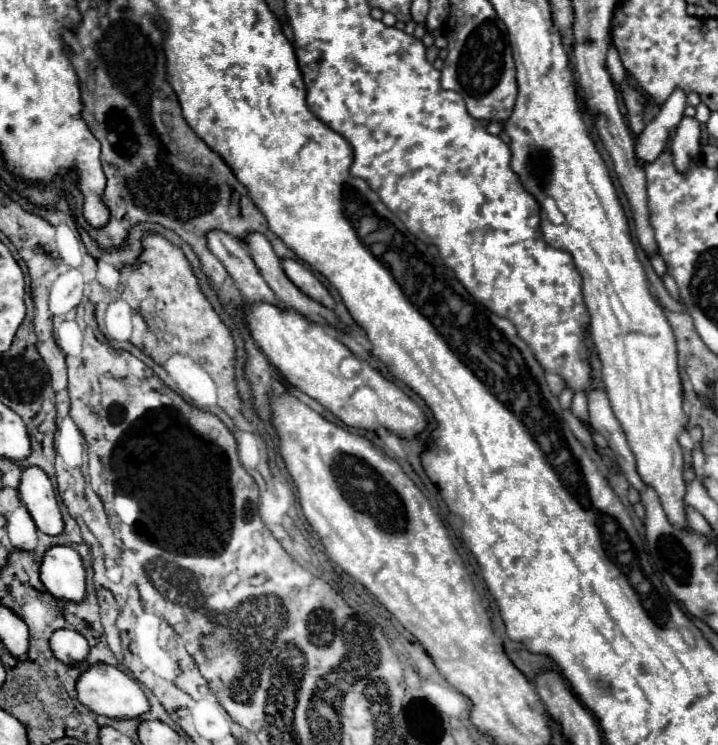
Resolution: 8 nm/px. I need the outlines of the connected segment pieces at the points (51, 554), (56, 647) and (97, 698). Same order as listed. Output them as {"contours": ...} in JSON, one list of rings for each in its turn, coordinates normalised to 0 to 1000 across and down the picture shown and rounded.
{"contours":[[[[77,733],[65,738],[57,757],[57,776],[77,803],[104,811],[118,805],[118,762],[113,746],[102,736]]],[[[79,846],[71,854],[71,872],[79,886],[85,886],[93,894],[104,894],[118,889],[124,878],[124,862],[116,851],[104,846]]],[[[138,891],[127,894],[121,902],[116,902],[110,907],[107,932],[110,932],[110,942],[116,948],[121,948],[127,956],[157,964],[157,966],[194,964],[210,953],[208,940],[205,940],[202,929],[196,926],[196,921],[160,894],[138,894]]]]}

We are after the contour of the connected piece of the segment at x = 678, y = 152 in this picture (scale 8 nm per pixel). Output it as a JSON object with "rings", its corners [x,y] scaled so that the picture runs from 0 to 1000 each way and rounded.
{"rings":[[[954,156],[935,188],[935,204],[940,209],[940,226],[946,231],[957,228],[962,212],[974,207],[976,201],[974,183],[976,183],[976,166],[968,158]]]}

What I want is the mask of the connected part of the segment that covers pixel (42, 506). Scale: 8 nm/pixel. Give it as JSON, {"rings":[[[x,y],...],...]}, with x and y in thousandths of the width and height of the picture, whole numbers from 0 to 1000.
{"rings":[[[52,626],[32,631],[26,666],[35,674],[54,714],[63,714],[68,719],[88,717],[91,703],[74,660],[74,650],[65,636],[60,636],[60,631]]]}

